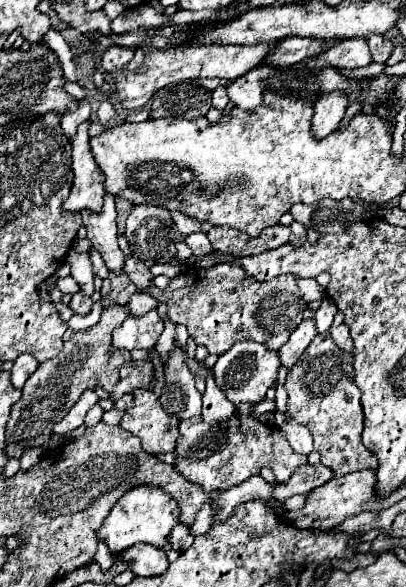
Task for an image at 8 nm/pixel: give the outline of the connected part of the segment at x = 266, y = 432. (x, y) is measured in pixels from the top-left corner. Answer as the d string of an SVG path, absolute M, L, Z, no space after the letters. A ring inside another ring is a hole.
M241 403L235 407L233 417L227 421L229 427L225 431L225 439L219 445L211 447L211 425L207 425L201 417L193 417L179 423L179 441L177 441L177 461L175 469L187 479L201 485L205 491L227 489L233 487L251 475L257 475L263 467L271 467L275 471L275 479L279 483L287 483L293 471L307 463L307 455L299 455L291 449L289 441L275 425L265 425L255 417L249 417L249 409L253 405Z

